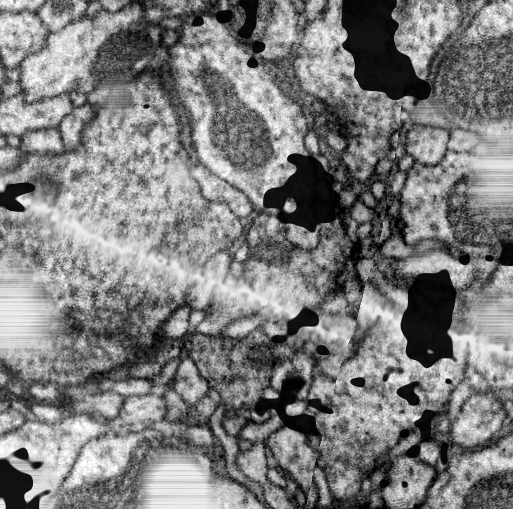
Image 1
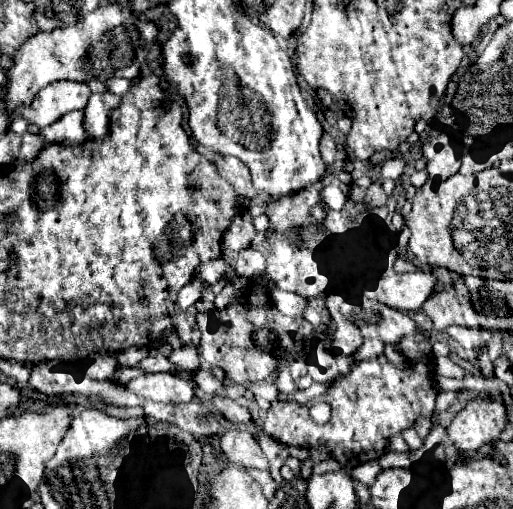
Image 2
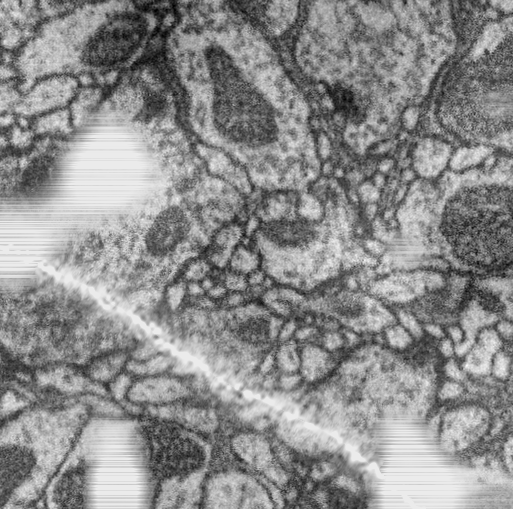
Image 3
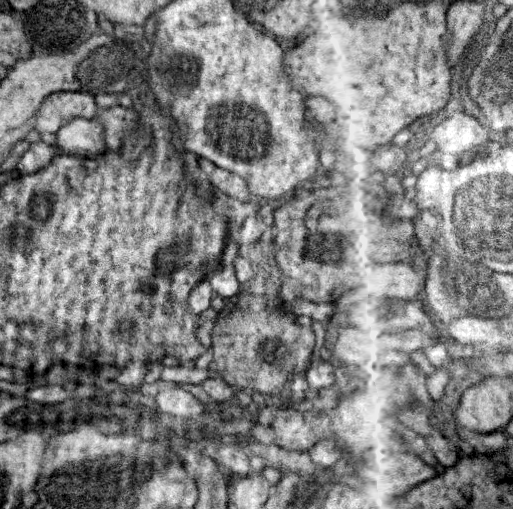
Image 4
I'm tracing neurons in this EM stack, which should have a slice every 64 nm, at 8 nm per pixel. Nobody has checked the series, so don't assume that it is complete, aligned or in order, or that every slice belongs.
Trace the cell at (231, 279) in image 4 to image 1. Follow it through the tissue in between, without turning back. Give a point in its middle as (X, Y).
(201, 296)

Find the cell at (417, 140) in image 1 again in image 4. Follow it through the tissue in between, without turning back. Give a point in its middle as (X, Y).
(459, 133)

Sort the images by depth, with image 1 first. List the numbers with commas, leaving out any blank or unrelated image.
1, 3, 2, 4

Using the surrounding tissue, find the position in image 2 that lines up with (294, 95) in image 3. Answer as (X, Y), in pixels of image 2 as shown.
(301, 99)

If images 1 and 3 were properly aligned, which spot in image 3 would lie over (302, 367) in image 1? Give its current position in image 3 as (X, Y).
(291, 341)

